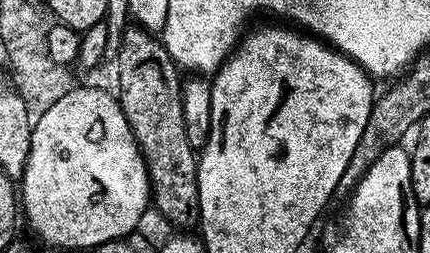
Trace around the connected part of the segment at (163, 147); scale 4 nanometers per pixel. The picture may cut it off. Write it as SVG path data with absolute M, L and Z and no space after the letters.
M137 26L127 27L122 38L122 45L116 59L118 66L118 88L116 95L118 104L124 110L124 118L128 118L128 126L136 138L138 148L148 170L150 179L150 195L153 207L158 207L158 212L170 224L175 224L175 229L190 230L190 227L199 223L198 219L198 157L188 144L184 128L184 98L182 97L183 77L174 59L168 54L166 45L155 33L146 32Z

